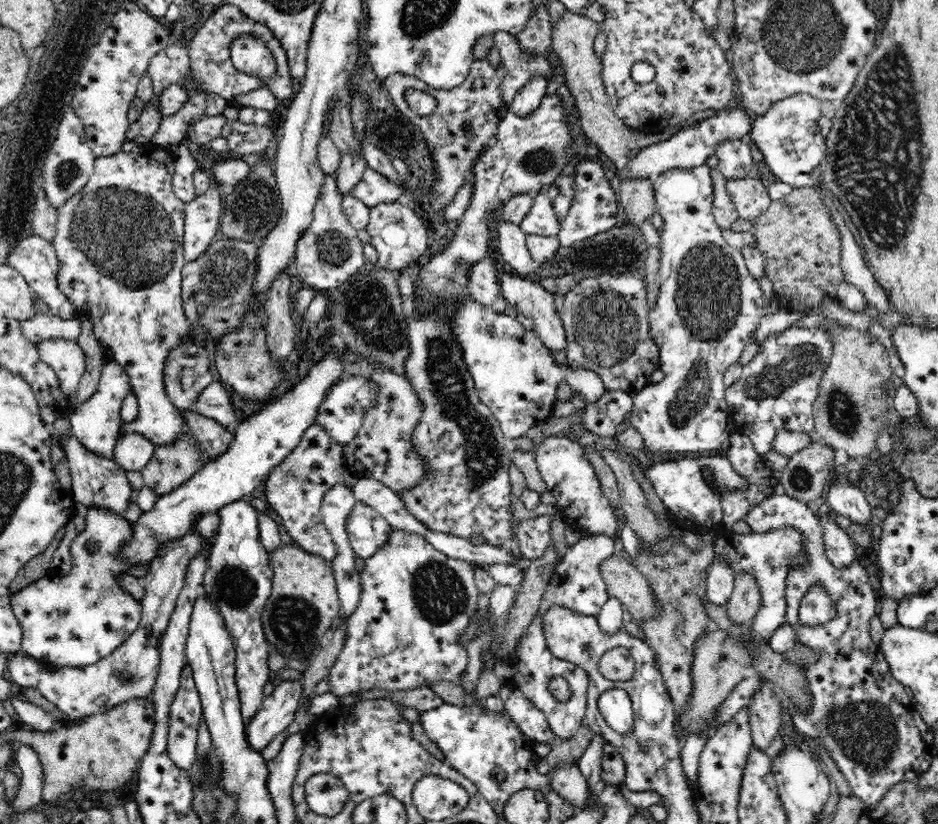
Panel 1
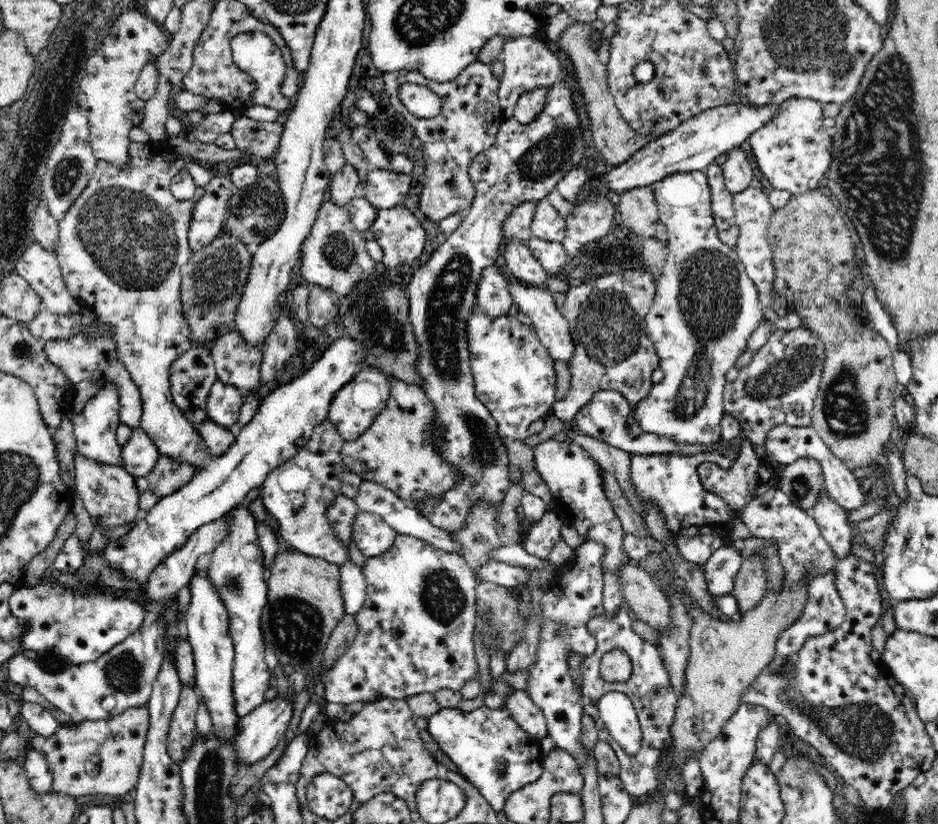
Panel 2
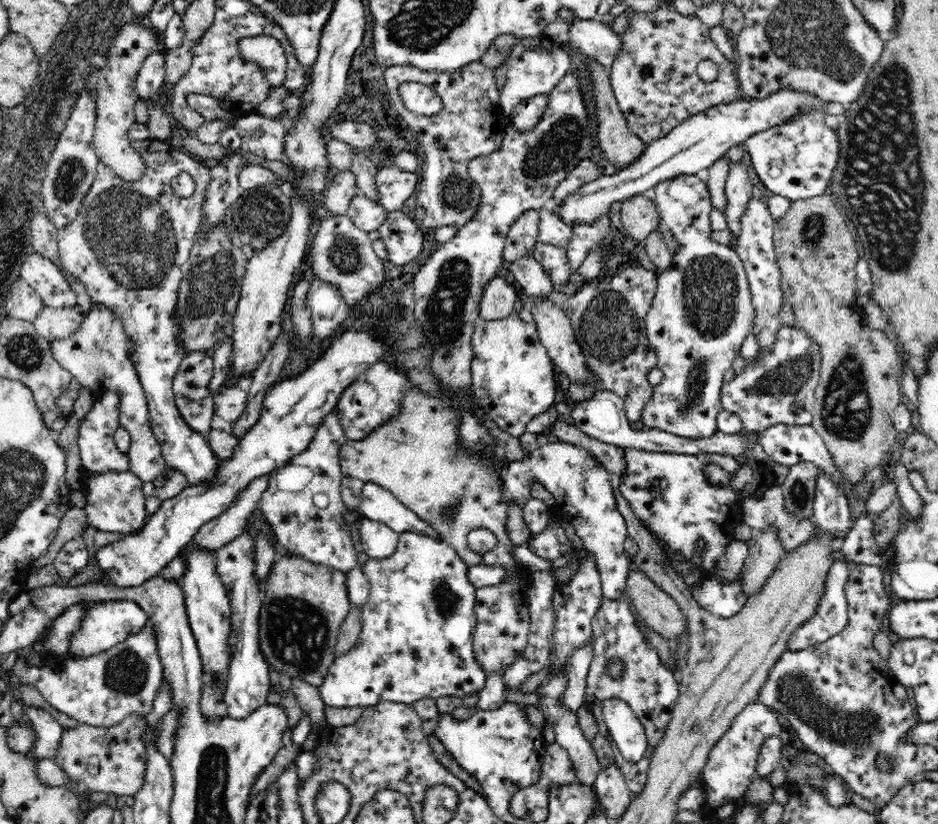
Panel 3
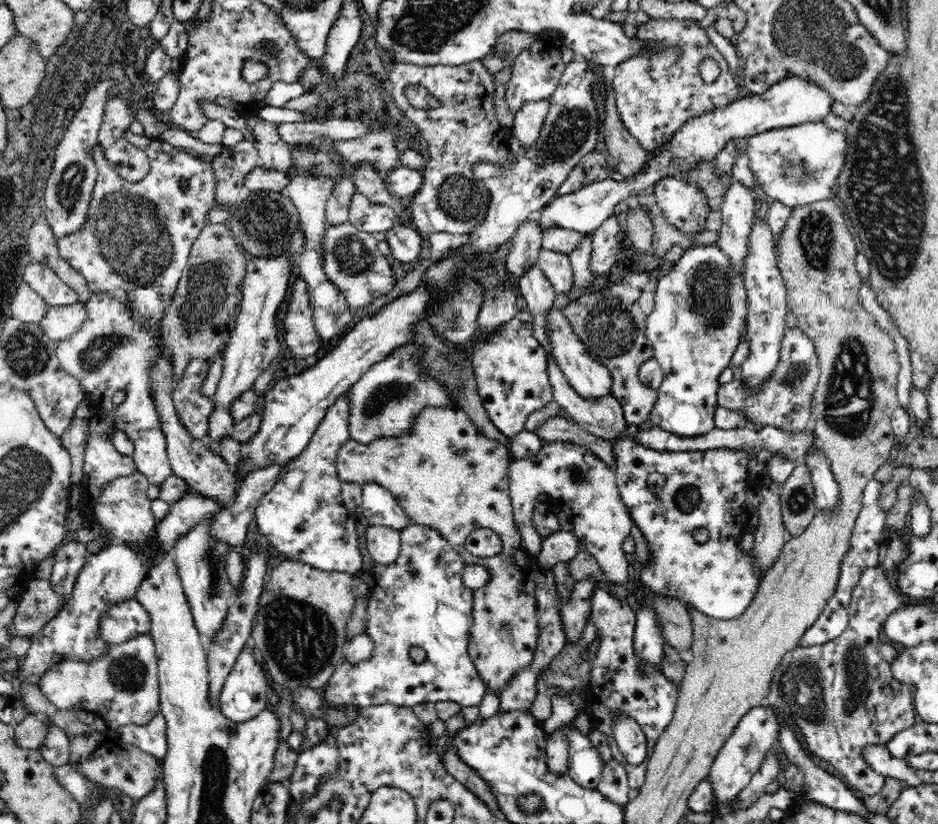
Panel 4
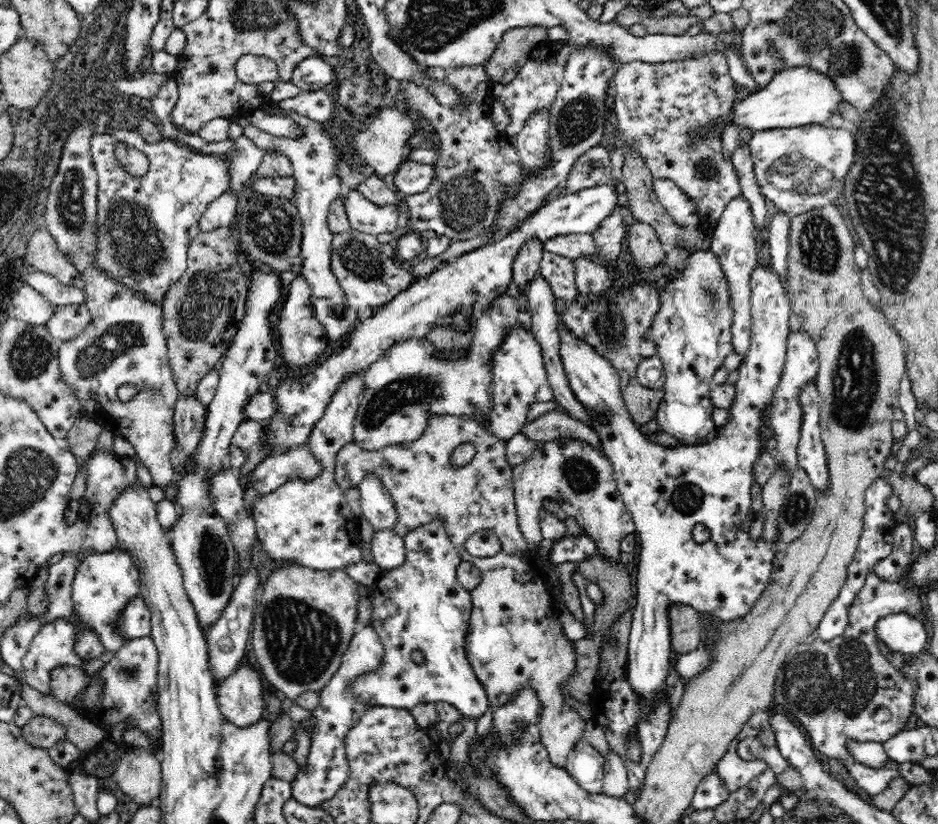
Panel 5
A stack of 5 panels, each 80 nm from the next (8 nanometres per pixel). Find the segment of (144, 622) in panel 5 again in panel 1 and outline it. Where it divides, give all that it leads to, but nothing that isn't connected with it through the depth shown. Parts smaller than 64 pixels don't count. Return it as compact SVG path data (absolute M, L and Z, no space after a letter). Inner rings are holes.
M103 505L90 506L90 510L86 512L86 530L82 534L77 532L70 546L73 567L69 570L68 576L47 575L35 580L26 588L12 593L9 598L11 609L23 631L21 654L37 659L41 663L47 661L55 668L83 667L107 657L138 629L141 622L142 605L139 600L134 599L116 584L118 574L130 574L130 576L136 576L138 580L148 574L147 563L142 563L142 561L134 563L122 555L124 546L128 546L132 538L134 538L132 523L124 516L120 516L118 511ZM86 542L93 542L97 549L93 553L86 551L83 548Z

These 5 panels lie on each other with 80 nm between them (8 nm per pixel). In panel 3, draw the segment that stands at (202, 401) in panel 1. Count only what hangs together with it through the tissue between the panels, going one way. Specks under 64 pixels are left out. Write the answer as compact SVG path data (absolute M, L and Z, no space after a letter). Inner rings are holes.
M224 384L213 393L214 415L233 425L244 413L247 398L248 393L238 385L234 387Z

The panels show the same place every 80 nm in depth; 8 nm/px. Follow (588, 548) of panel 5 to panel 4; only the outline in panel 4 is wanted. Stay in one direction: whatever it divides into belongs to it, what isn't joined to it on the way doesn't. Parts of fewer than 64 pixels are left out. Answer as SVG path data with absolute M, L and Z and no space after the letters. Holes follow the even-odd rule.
M558 530L542 540L542 550L537 555L539 562L546 568L558 562L568 563L583 550L582 541L572 531Z

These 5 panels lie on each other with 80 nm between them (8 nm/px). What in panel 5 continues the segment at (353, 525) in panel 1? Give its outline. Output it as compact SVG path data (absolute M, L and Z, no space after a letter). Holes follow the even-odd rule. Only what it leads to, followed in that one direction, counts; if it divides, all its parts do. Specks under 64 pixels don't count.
M393 529L376 530L370 542L370 549L375 563L381 569L398 567L404 562L404 539Z

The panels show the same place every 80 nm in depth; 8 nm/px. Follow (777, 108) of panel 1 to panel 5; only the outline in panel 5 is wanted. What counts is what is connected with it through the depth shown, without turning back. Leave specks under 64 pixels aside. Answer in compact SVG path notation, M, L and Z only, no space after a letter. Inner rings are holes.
M828 124L754 131L748 143L761 193L790 217L833 203L832 194L844 190L844 178L857 148L851 131Z

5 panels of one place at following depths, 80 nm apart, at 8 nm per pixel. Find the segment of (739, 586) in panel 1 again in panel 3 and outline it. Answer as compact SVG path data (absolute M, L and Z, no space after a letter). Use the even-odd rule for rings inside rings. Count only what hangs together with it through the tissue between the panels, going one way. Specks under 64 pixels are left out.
M772 529L754 534L747 543L748 558L744 561L739 576L741 592L750 599L762 592L763 586L767 584L768 578L778 566L784 551Z

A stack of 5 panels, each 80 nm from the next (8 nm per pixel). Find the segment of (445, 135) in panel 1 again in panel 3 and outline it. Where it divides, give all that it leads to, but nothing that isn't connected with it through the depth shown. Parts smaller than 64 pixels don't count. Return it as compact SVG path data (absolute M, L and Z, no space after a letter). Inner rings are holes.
M481 61L468 63L466 66L450 72L424 72L417 69L416 66L389 66L384 70L386 87L388 87L388 96L390 104L397 110L422 142L424 150L420 158L418 169L422 169L422 180L420 190L416 196L417 207L414 210L414 219L420 228L442 228L455 227L458 229L464 226L476 211L477 203L480 202L480 187L470 178L468 165L473 159L481 155L488 155L500 147L501 136L508 126L507 116L502 112L499 105L499 93L496 89L494 70L484 66ZM404 82L419 82L430 86L432 90L438 93L443 100L443 109L435 115L418 115L406 108L398 94L398 86Z

